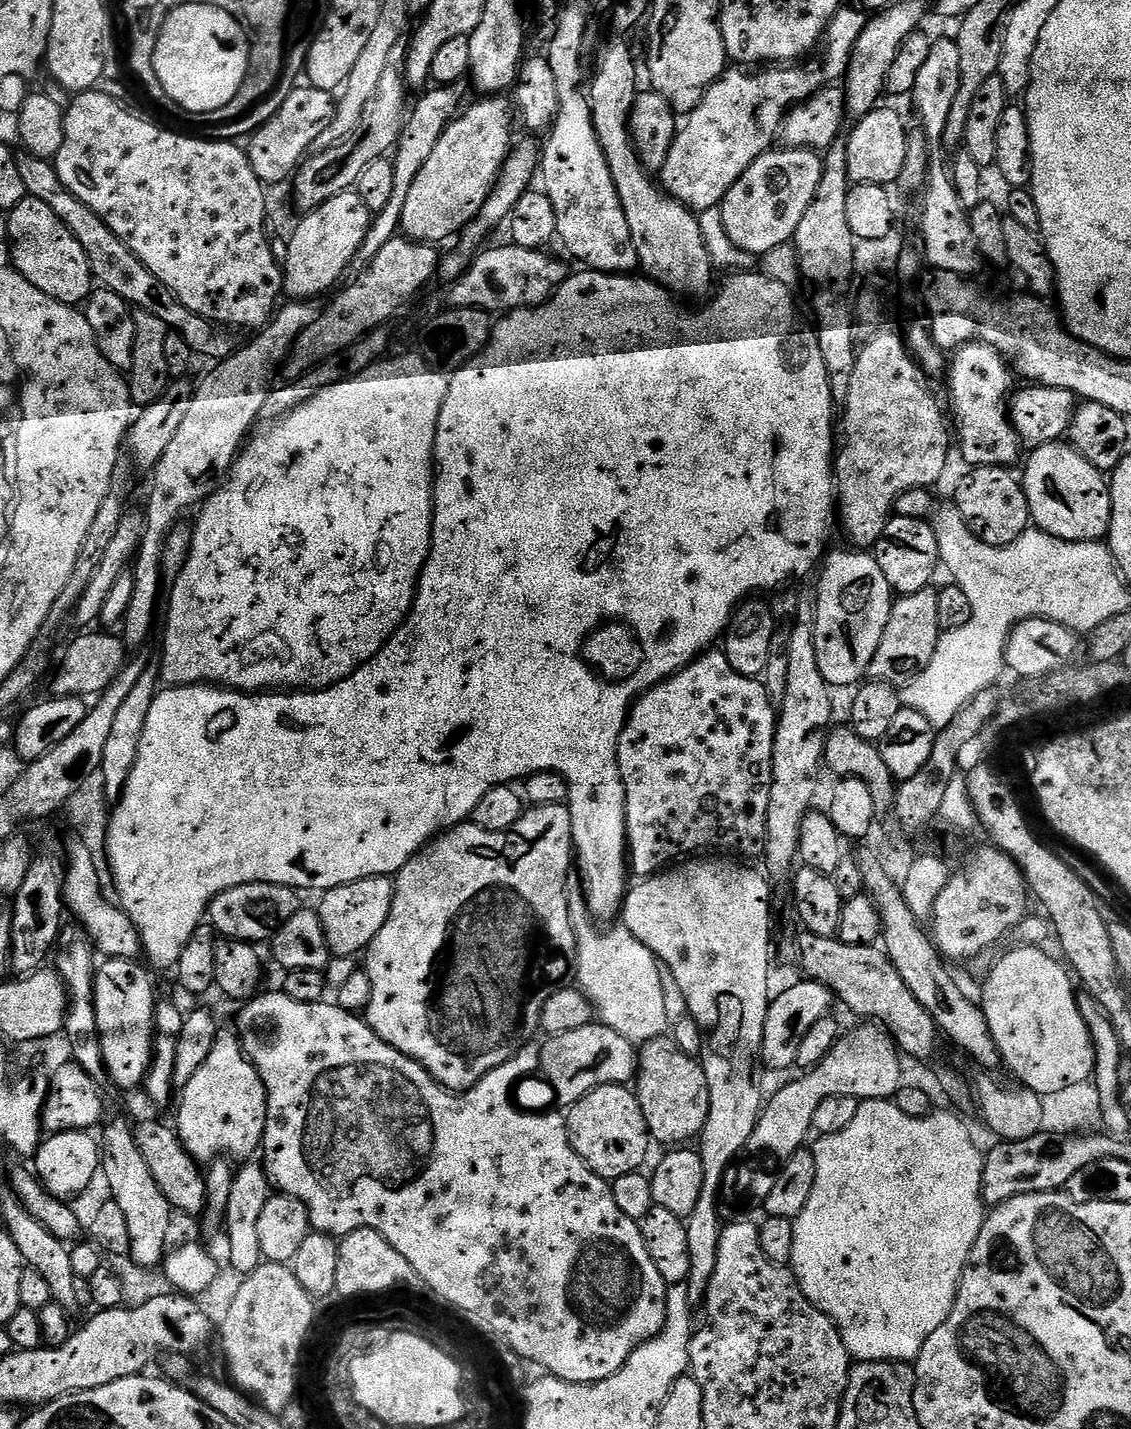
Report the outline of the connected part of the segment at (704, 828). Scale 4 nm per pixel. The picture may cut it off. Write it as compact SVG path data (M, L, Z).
M708 650L696 657L692 663L680 669L675 676L668 677L663 684L656 685L655 688L648 689L643 696L637 699L632 706L632 711L628 713L628 720L624 723L622 734L618 738L618 766L624 779L624 789L626 790L626 830L628 831L628 854L630 868L633 873L637 872L637 877L647 878L656 875L657 872L665 871L669 866L683 861L685 858L695 857L697 854L731 854L736 858L748 858L744 856L763 857L766 846L766 806L770 806L770 786L772 785L772 755L774 754L774 738L776 737L776 718L778 715L777 705L771 696L768 695L768 688L759 679L751 676L738 674L730 666L730 662L724 657L723 651Z

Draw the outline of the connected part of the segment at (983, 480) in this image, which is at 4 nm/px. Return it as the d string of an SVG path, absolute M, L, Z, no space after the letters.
M1004 466L995 468L973 467L960 480L954 503L972 533L982 542L995 548L1012 544L1024 532L1029 531L1032 515L1023 483L1011 476Z

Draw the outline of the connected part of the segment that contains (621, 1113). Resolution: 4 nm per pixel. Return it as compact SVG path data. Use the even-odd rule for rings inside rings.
M607 1084L590 1090L590 1094L567 1109L566 1123L570 1146L590 1171L602 1179L611 1182L645 1167L650 1137L642 1106L631 1087Z

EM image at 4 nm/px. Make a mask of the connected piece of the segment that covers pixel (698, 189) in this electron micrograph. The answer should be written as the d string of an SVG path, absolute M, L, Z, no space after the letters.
M837 11L834 19L829 23L826 44L832 48L840 47L844 52L826 53L820 60L820 68L816 64L808 63L803 66L776 66L771 70L753 71L756 72L753 76L748 73L751 72L748 70L736 70L740 72L728 70L720 79L714 81L706 90L702 102L698 102L698 106L692 112L687 113L685 120L688 121L685 124L683 121L682 127L676 133L674 142L670 146L670 154L658 173L658 180L663 191L676 199L679 204L686 205L697 214L719 209L730 186L734 186L734 182L738 182L738 178L746 174L748 167L762 153L769 151L768 128L775 129L797 104L804 103L829 82L839 81L847 73L849 53L866 23L865 17L860 17L861 13L856 12Z

